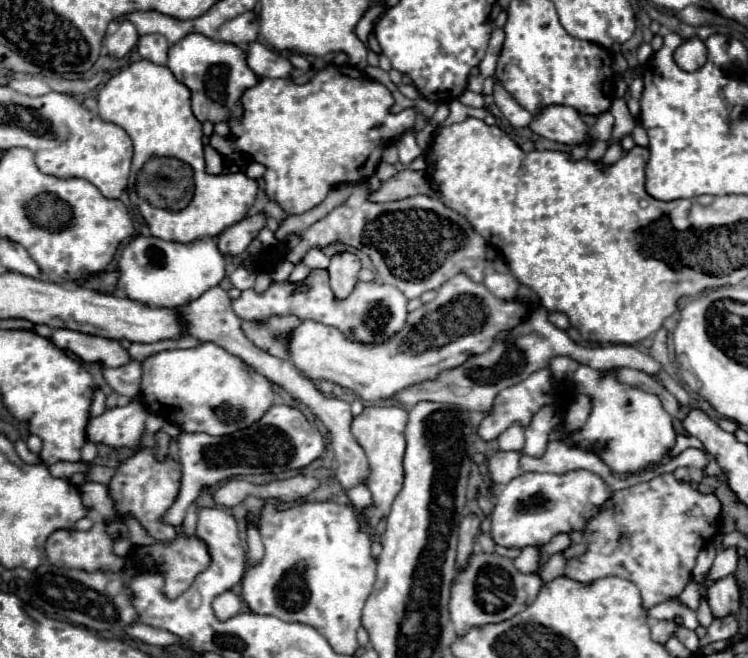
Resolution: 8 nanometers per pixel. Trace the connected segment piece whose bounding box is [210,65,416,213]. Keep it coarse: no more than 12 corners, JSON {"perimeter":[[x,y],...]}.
{"perimeter":[[334,65],[242,93],[224,165],[262,163],[306,213],[372,177],[414,127],[382,83]]}

